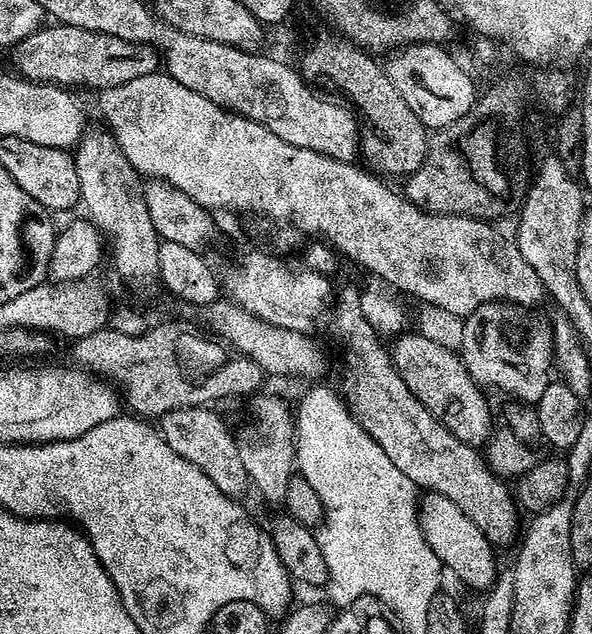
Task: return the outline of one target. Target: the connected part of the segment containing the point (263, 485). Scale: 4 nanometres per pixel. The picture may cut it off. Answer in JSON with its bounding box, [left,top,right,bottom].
[237,394,295,506]

